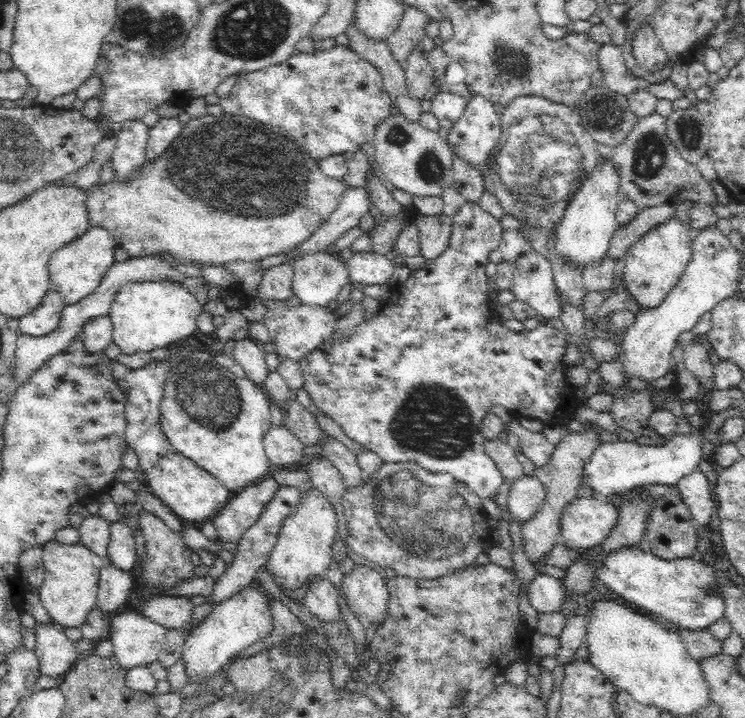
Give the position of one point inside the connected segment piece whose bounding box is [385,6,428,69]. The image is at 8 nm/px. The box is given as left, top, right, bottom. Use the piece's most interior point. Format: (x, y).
(411, 29)

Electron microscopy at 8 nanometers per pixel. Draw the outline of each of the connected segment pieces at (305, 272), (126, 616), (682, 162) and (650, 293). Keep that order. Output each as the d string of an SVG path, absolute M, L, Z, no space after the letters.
M329 252L306 254L294 262L293 268L292 293L302 305L327 306L349 284L347 267Z
M135 610L111 618L107 635L113 646L113 657L127 671L134 667L147 667L156 661L166 633L165 626Z
M656 109L641 116L624 140L609 150L616 169L620 171L620 194L641 209L660 204L682 204L689 201L704 201L715 204L713 190L704 179L696 164L680 155L676 145L668 137L667 118Z
M669 218L661 225L651 228L626 249L622 258L625 262L623 278L638 305L644 305L645 310L655 309L669 294L670 289L674 288L691 259L692 237L686 222Z

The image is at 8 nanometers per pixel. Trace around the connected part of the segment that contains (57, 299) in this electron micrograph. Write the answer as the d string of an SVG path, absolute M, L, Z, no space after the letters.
M54 285L49 286L42 304L30 315L20 319L20 330L23 335L42 337L56 330L63 314L63 299Z

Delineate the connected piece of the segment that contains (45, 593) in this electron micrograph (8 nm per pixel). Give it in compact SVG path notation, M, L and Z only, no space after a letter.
M56 540L48 541L43 545L43 558L41 560L45 568L45 579L39 588L39 595L48 616L55 620L56 626L63 630L66 628L81 627L90 610L96 607L99 589L99 570L107 563L82 543L76 545L60 543Z

